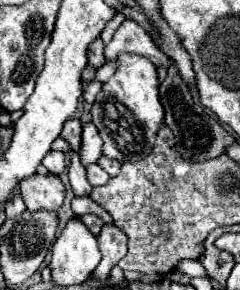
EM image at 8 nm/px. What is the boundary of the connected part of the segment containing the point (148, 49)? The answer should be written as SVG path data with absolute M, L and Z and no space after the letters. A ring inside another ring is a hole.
M124 19L124 23L116 29L112 41L104 47L104 61L112 61L118 53L128 51L128 53L136 53L142 55L146 59L150 59L156 67L166 67L170 65L168 57L154 45L152 37L134 21Z

